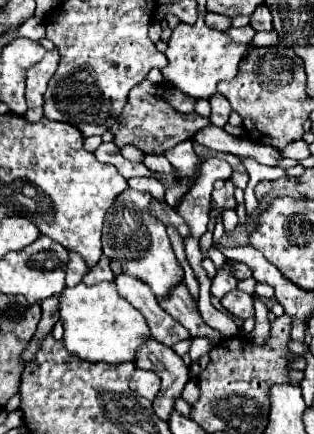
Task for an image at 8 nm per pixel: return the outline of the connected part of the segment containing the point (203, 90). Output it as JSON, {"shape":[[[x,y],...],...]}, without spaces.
{"shape":[[[199,17],[199,21],[195,25],[179,23],[173,29],[169,47],[165,51],[165,57],[169,59],[169,63],[167,63],[167,67],[161,69],[161,73],[167,81],[171,81],[183,93],[187,93],[195,99],[209,99],[217,91],[219,81],[233,79],[237,75],[237,65],[239,65],[241,57],[245,57],[249,47],[253,47],[253,43],[249,43],[249,45],[235,43],[227,33],[209,29],[205,25],[203,17]]]}

